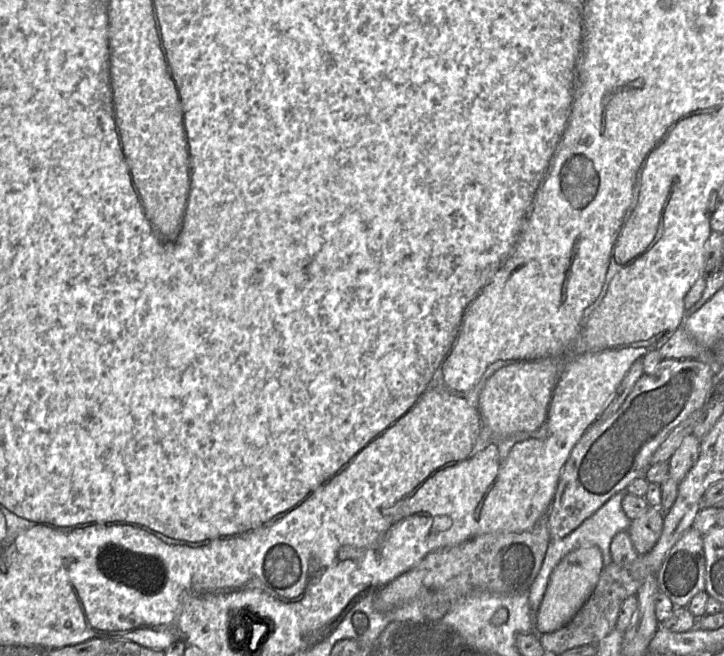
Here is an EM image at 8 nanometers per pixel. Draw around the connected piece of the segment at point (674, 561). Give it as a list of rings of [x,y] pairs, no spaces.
[[[690,527],[666,554],[657,572],[659,592],[668,596],[675,606],[687,607],[692,597],[705,590],[705,572],[703,534]]]

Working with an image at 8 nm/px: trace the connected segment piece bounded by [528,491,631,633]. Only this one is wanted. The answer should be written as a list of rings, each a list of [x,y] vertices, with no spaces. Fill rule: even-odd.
[[[621,491],[612,496],[607,502],[605,502],[601,508],[599,508],[591,517],[582,522],[571,533],[565,537],[559,539],[551,539],[539,570],[539,573],[529,588],[529,604],[531,607],[531,613],[534,615],[534,633],[535,633],[535,615],[544,597],[545,591],[548,586],[550,575],[558,563],[571,551],[582,547],[597,546],[602,553],[603,565],[607,566],[612,562],[610,554],[610,545],[613,537],[620,531],[629,529],[631,520],[625,514],[622,508],[622,500],[626,494],[626,491]]]

